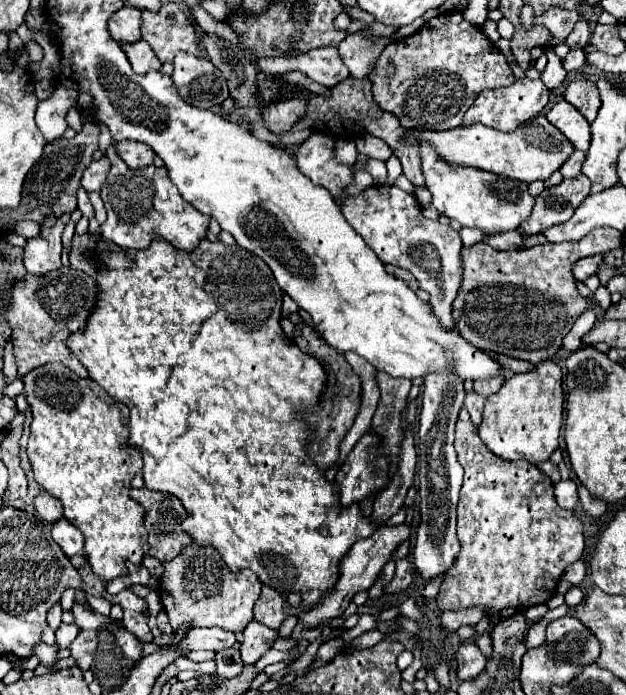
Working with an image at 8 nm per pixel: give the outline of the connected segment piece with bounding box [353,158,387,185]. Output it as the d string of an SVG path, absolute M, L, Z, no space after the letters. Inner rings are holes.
M370 158L366 164L356 162L353 171L357 172L360 170L366 170L370 172L375 181L375 184L385 184L387 179L387 168L385 162L373 158Z

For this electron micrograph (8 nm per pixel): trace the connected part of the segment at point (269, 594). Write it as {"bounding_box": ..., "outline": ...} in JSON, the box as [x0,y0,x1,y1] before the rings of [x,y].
{"bounding_box":[255,586,285,630],"outline":[[[263,586],[261,596],[255,604],[255,620],[259,620],[259,622],[267,624],[269,628],[277,630],[285,620],[283,604],[285,604],[285,600],[281,598],[281,594],[275,588]]]}

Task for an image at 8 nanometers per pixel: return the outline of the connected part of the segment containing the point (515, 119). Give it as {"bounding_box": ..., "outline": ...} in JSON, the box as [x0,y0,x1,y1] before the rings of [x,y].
{"bounding_box":[463,78,551,132],"outline":[[[529,78],[515,80],[507,88],[497,88],[497,90],[481,92],[477,96],[475,104],[467,110],[467,114],[463,118],[463,124],[481,122],[481,124],[487,124],[487,126],[497,128],[497,130],[503,130],[503,132],[515,130],[519,124],[523,124],[529,118],[537,116],[545,108],[545,104],[549,102],[549,94],[551,94],[551,90],[541,80],[529,80]]]}

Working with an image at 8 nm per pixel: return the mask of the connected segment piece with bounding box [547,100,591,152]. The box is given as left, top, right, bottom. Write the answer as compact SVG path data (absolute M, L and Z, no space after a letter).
M565 100L557 102L557 104L547 112L547 120L565 134L565 138L573 144L575 150L587 152L589 142L591 142L589 124L587 124L587 120L581 116L581 112L575 110L569 102L565 102Z

